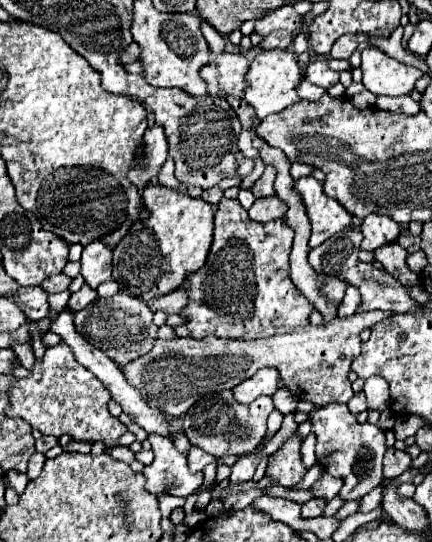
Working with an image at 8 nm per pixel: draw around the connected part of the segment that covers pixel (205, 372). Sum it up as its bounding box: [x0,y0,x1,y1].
[121,311,391,415]

